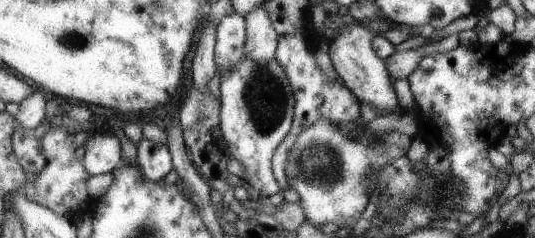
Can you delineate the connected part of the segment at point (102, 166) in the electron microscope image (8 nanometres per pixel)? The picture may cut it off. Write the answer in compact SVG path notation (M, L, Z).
M91 132L88 139L83 143L85 149L82 157L82 165L84 169L91 175L98 175L99 173L111 172L119 165L121 142L108 132L106 133L93 133Z

